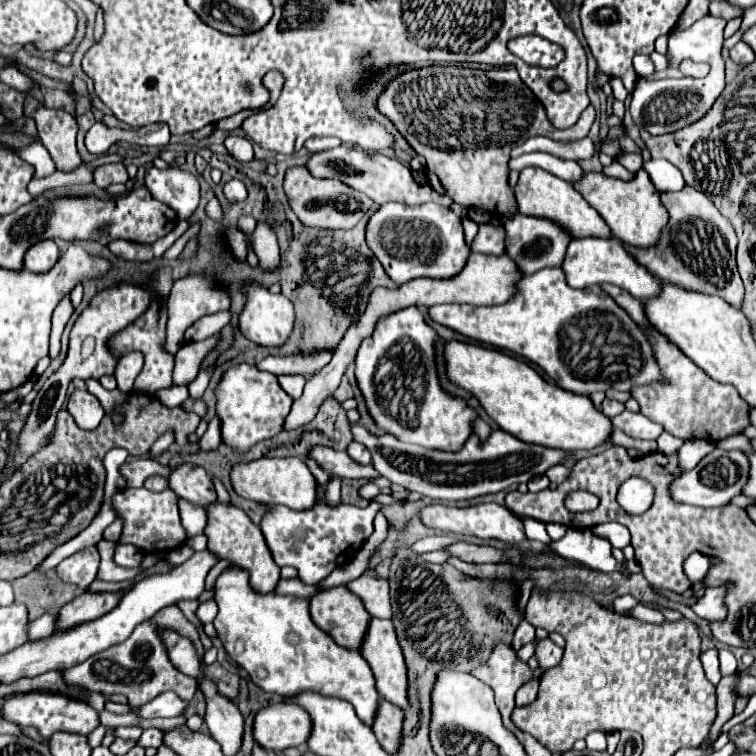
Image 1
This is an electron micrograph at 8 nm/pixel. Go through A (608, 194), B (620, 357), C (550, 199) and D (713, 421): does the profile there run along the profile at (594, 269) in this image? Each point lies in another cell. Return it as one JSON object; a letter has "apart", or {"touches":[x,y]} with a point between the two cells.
{"A":{"touches":[618,239]},"B":{"touches":[573,286]},"C":{"touches":[592,236]},"D":{"touches":[624,290]}}

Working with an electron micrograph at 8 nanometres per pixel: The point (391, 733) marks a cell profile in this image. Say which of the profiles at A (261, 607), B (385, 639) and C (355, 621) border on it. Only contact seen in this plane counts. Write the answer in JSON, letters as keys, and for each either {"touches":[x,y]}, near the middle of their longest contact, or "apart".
{"A":{"touches":[375,712]},"B":{"touches":[392,702]},"C":"apart"}

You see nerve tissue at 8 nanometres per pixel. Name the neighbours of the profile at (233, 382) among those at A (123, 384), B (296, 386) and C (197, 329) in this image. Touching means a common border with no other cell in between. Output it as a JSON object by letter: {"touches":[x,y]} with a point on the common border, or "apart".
{"A":"apart","B":{"touches":[282,389]},"C":"apart"}

